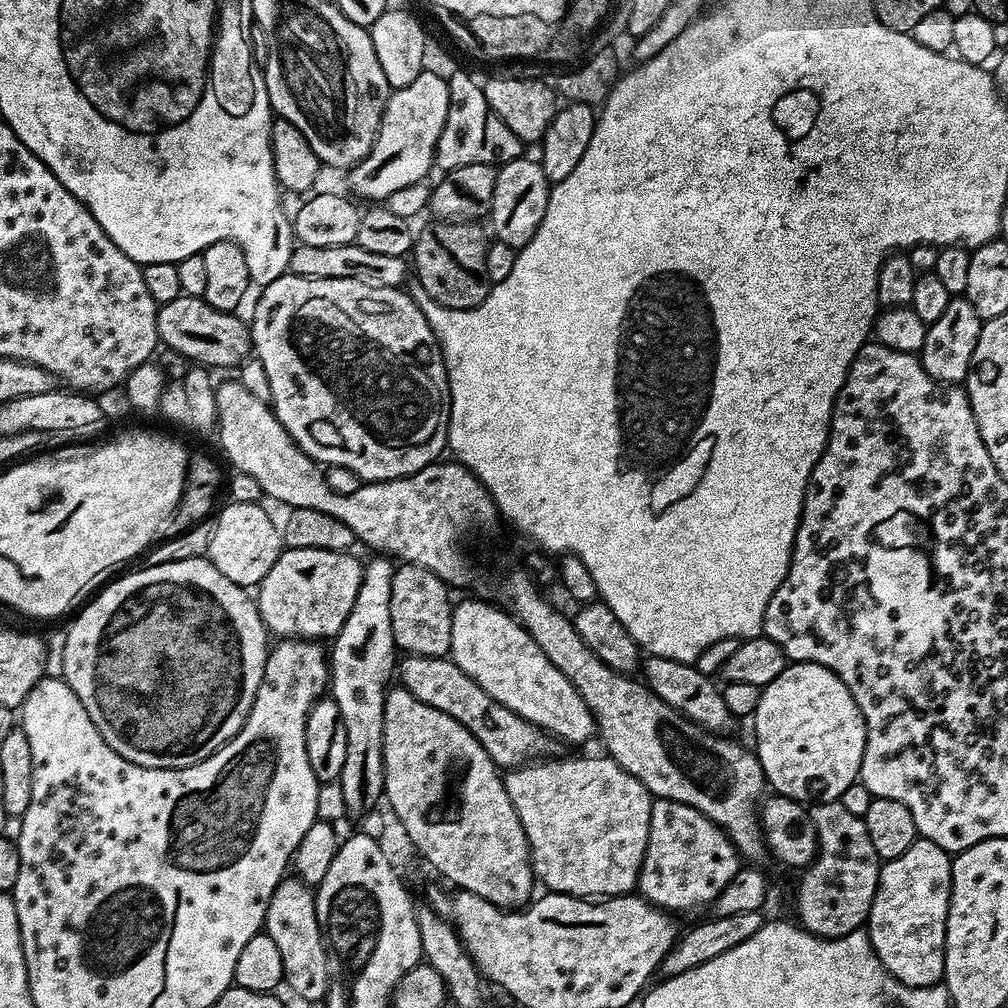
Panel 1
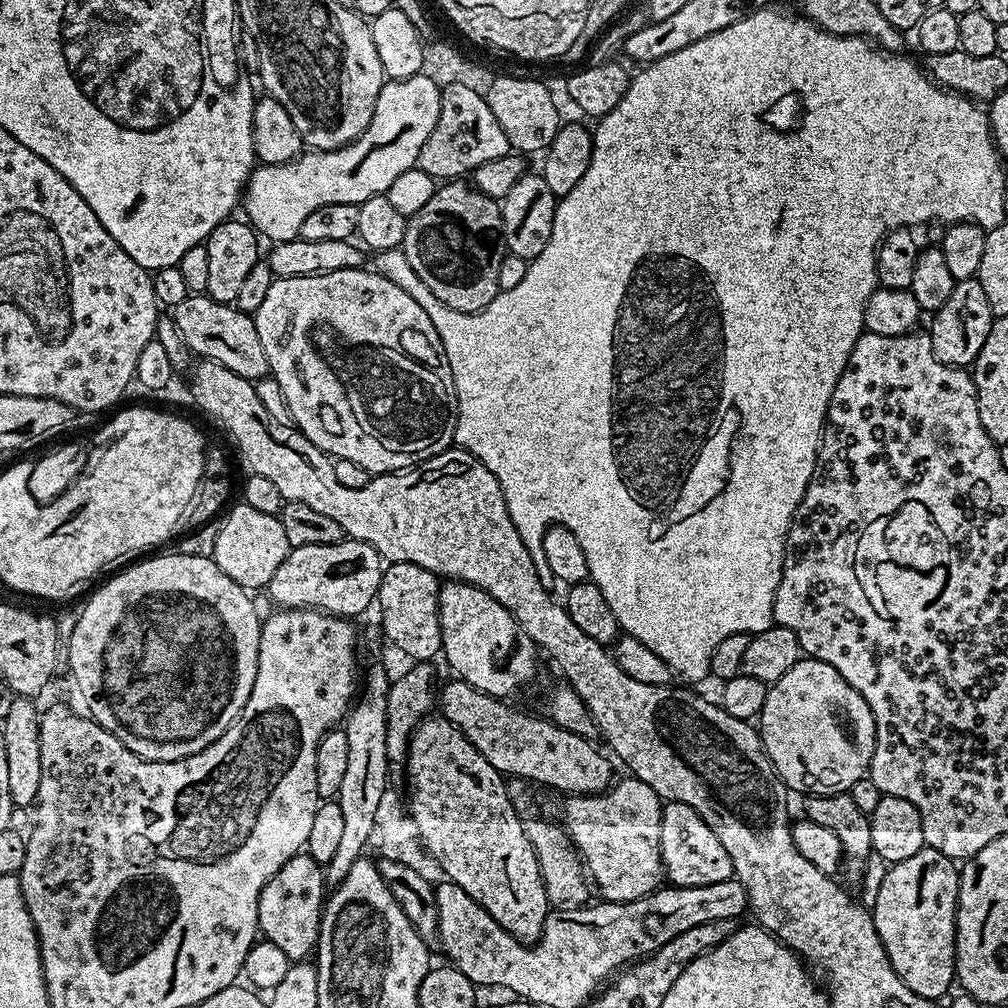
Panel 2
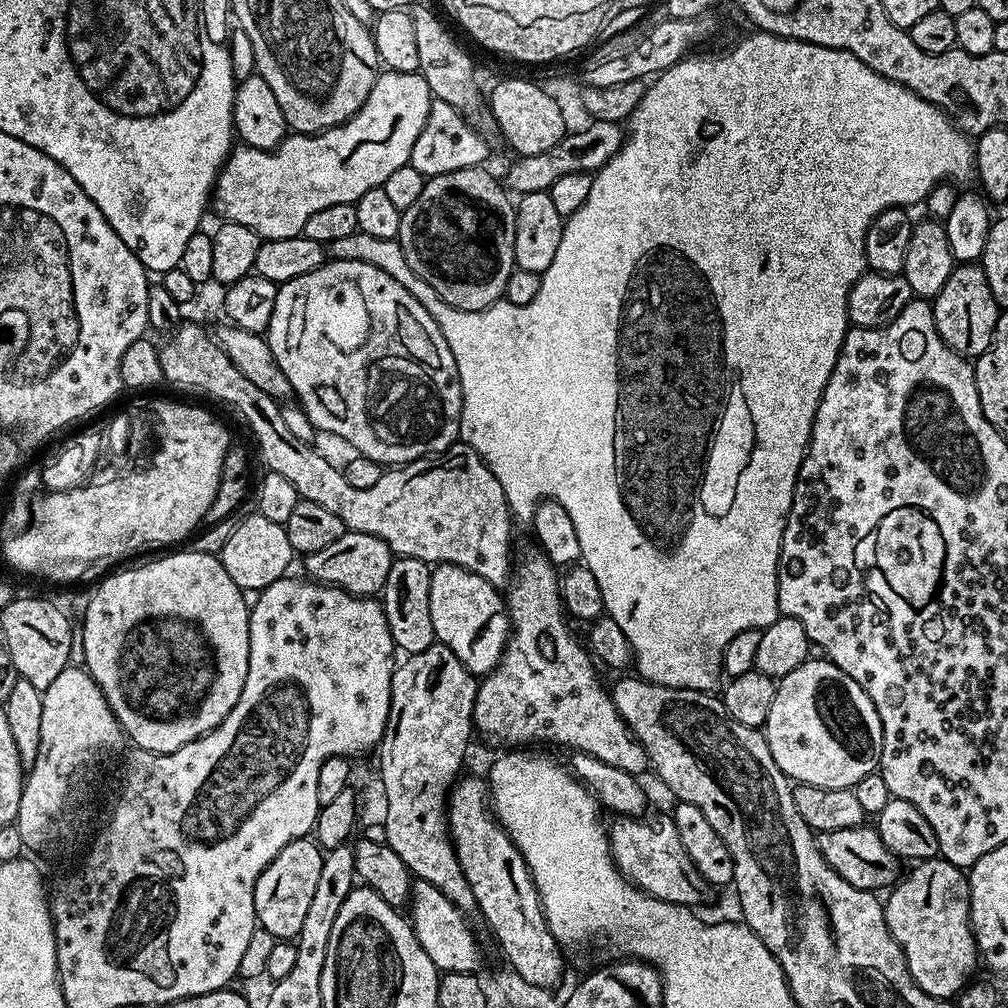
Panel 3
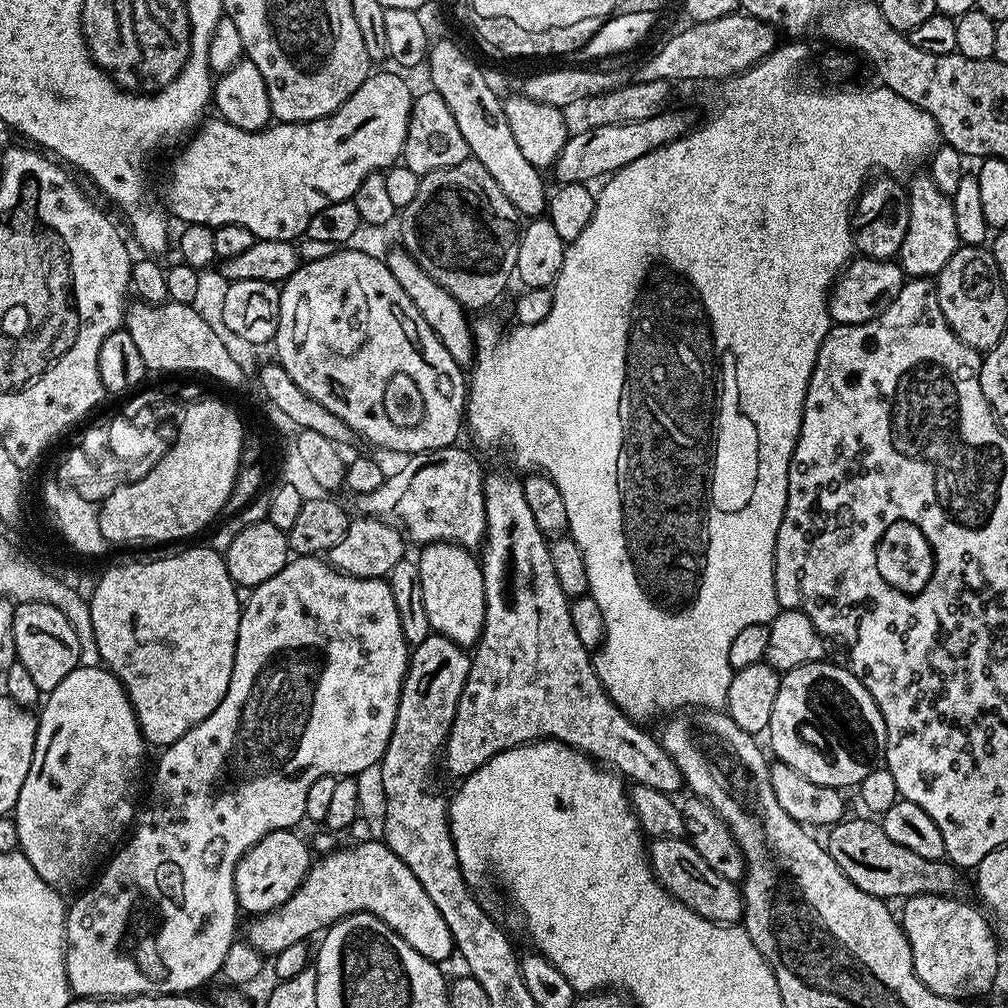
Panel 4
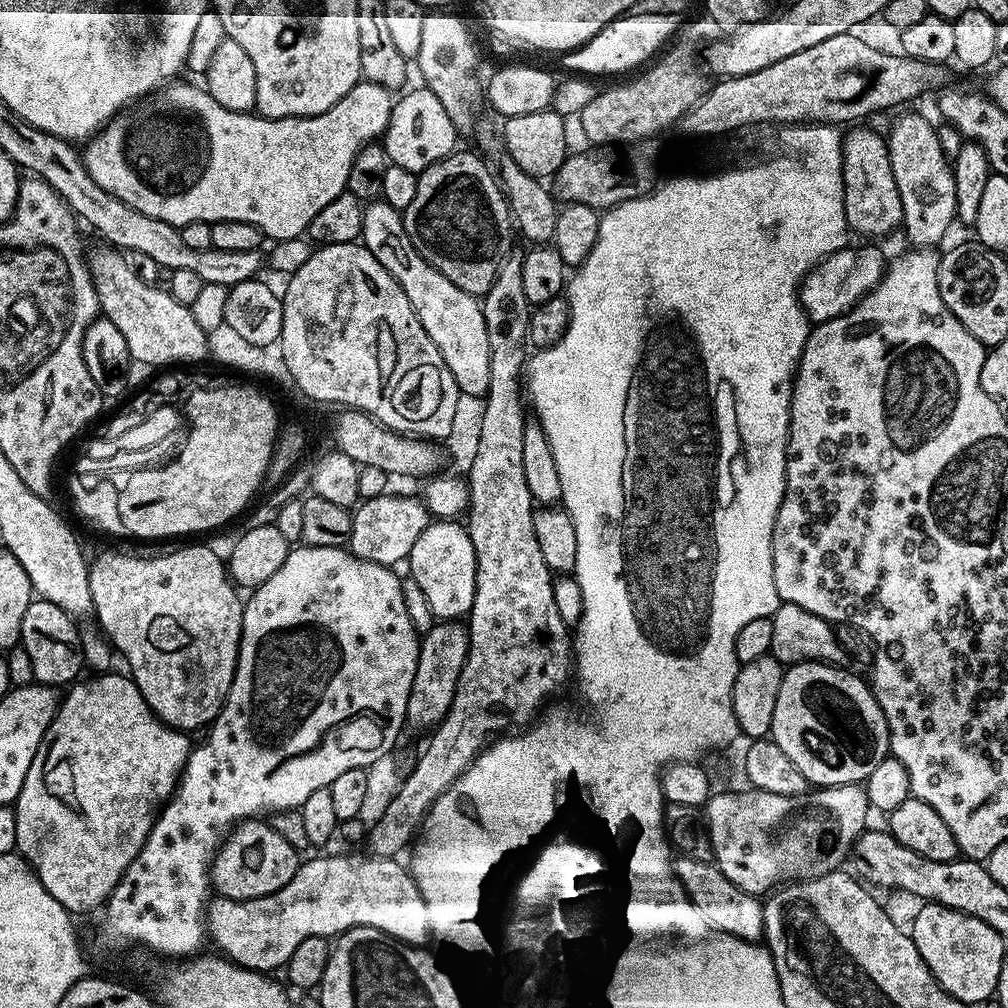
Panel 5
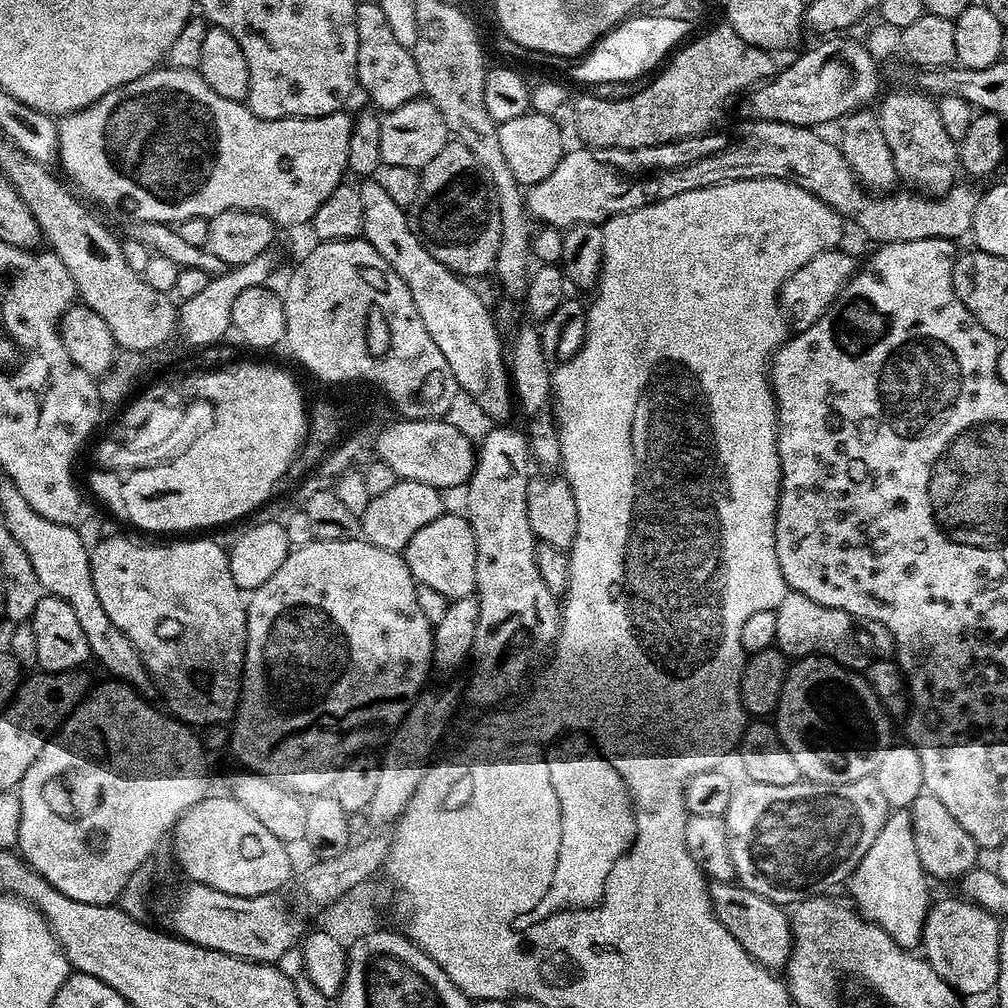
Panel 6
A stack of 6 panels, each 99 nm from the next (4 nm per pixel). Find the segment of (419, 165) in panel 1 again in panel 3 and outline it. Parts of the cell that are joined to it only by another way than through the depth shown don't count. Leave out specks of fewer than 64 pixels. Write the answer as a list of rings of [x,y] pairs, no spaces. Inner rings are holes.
[[[384,70],[376,77],[366,102],[362,102],[360,109],[345,124],[315,134],[289,134],[278,147],[268,152],[247,146],[233,147],[220,167],[220,175],[210,197],[214,208],[216,204],[217,214],[221,216],[219,219],[254,230],[261,241],[301,235],[310,214],[326,206],[355,204],[362,194],[366,194],[366,190],[381,187],[394,170],[409,163],[410,150],[414,150],[414,142],[418,142],[418,134],[422,134],[433,99],[426,78],[419,72]]]

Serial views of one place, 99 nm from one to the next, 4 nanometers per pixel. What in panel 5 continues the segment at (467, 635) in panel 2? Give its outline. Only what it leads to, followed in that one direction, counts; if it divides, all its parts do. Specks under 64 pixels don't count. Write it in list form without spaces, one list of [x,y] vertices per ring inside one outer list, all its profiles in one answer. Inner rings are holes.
[[[455,519],[430,522],[426,530],[422,530],[418,542],[414,542],[406,568],[412,571],[410,579],[418,582],[422,594],[426,594],[426,602],[430,602],[430,610],[437,621],[463,621],[472,611],[476,593],[476,555],[474,542],[463,523]]]

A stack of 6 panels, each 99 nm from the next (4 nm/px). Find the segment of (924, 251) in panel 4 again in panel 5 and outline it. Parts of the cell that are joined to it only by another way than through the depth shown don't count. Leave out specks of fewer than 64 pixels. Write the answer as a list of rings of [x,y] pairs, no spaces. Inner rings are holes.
[[[912,112],[909,116],[898,117],[892,124],[892,130],[886,134],[890,166],[902,198],[902,232],[908,235],[909,245],[917,248],[936,246],[956,220],[956,187],[952,165],[942,150],[936,130],[935,123],[931,124],[926,117]]]

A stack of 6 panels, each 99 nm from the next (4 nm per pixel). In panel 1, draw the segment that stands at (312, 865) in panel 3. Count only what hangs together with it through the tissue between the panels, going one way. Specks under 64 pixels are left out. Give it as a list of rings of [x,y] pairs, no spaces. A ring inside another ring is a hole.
[[[299,878],[281,880],[270,898],[263,931],[274,938],[278,954],[282,954],[286,988],[304,1000],[323,1001],[328,994],[328,949],[324,947],[324,934],[316,917],[313,889]]]

